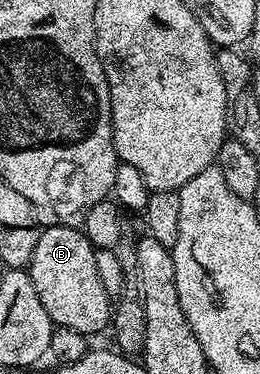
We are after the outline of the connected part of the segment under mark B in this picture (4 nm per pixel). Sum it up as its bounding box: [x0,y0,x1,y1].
[26,225,114,335]

